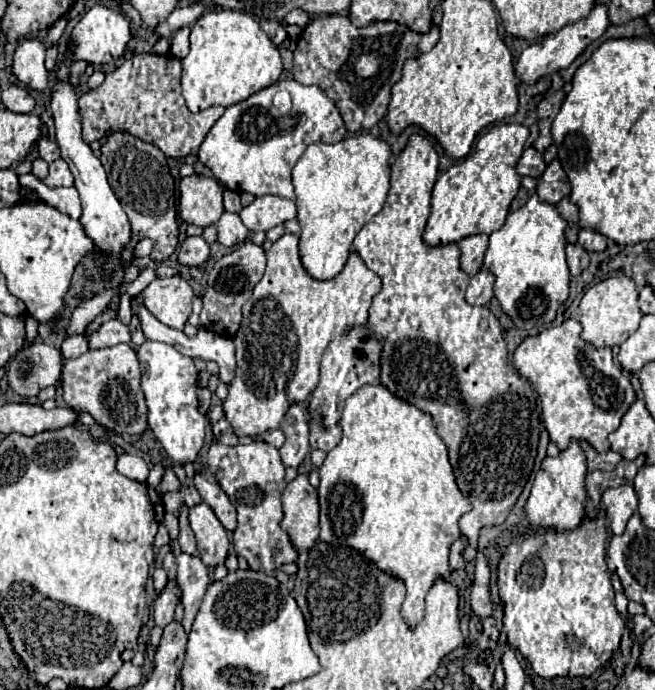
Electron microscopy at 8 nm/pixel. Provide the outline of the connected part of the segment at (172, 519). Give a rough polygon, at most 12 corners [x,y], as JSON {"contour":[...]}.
{"contour":[[166,512],[162,524],[168,528],[178,550],[178,518]]}

